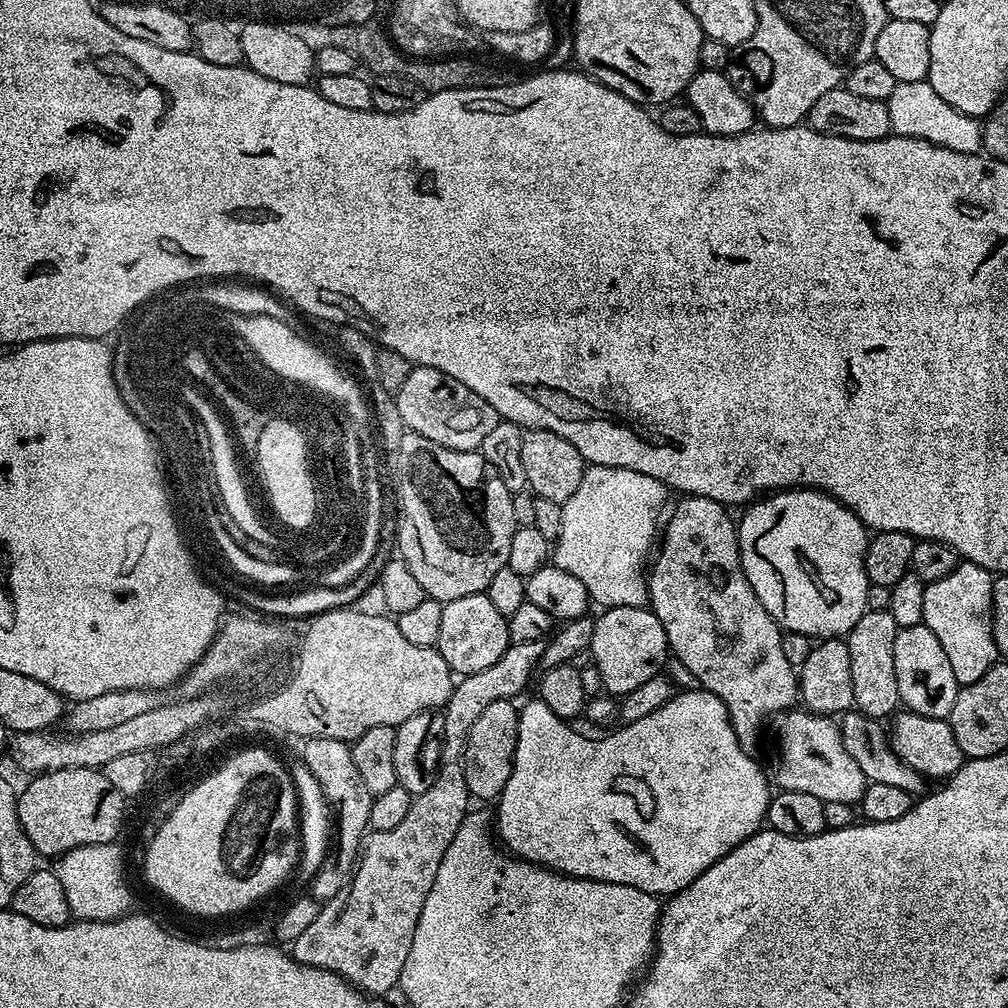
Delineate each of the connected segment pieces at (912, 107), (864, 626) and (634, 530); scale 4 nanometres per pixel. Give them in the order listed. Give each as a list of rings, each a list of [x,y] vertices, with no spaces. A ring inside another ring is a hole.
[[[927,80],[897,82],[887,100],[890,110],[890,126],[897,136],[922,138],[946,150],[958,150],[962,154],[980,152],[984,143],[984,131],[979,119],[962,114],[945,102]]]
[[[864,612],[849,630],[846,643],[850,652],[850,682],[854,682],[854,708],[871,720],[883,721],[901,707],[898,678],[894,674],[894,638],[898,629],[894,614]]]
[[[594,464],[585,467],[578,490],[563,504],[562,534],[554,542],[554,563],[574,574],[601,609],[643,608],[649,603],[646,565],[653,551],[652,539],[658,536],[656,519],[664,508],[664,495],[662,482],[638,474],[638,470]]]

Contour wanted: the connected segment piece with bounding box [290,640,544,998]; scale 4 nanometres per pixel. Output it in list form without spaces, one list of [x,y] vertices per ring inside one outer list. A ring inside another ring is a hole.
[[[538,640],[521,644],[509,643],[506,654],[502,654],[502,658],[494,662],[494,666],[455,681],[450,698],[442,709],[444,745],[440,751],[440,769],[436,772],[436,781],[432,783],[430,790],[412,798],[410,811],[395,830],[369,831],[360,841],[360,850],[350,879],[338,894],[334,894],[334,898],[323,901],[314,922],[310,922],[310,926],[306,926],[306,930],[302,930],[302,934],[298,934],[298,938],[291,941],[290,955],[298,963],[337,972],[353,988],[377,998],[383,997],[388,994],[384,992],[399,985],[402,966],[406,966],[406,957],[410,954],[410,942],[414,942],[414,930],[418,926],[422,906],[426,906],[426,894],[430,894],[430,886],[434,886],[438,866],[442,866],[442,854],[446,854],[446,846],[454,842],[458,826],[462,826],[470,811],[470,797],[462,763],[470,726],[474,726],[478,714],[482,714],[482,710],[486,710],[490,702],[516,698],[527,686],[532,671],[538,668],[542,653],[544,644]]]

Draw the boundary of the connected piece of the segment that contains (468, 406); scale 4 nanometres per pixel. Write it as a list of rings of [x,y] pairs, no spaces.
[[[413,366],[406,382],[401,388],[395,389],[394,404],[398,408],[405,429],[409,432],[422,434],[422,438],[430,438],[430,442],[438,442],[438,446],[446,446],[450,450],[462,450],[463,452],[475,452],[482,446],[486,434],[493,430],[501,418],[486,402],[486,398],[478,398],[470,386],[462,386],[458,378],[450,378],[450,374],[442,374],[442,370],[430,366]]]

